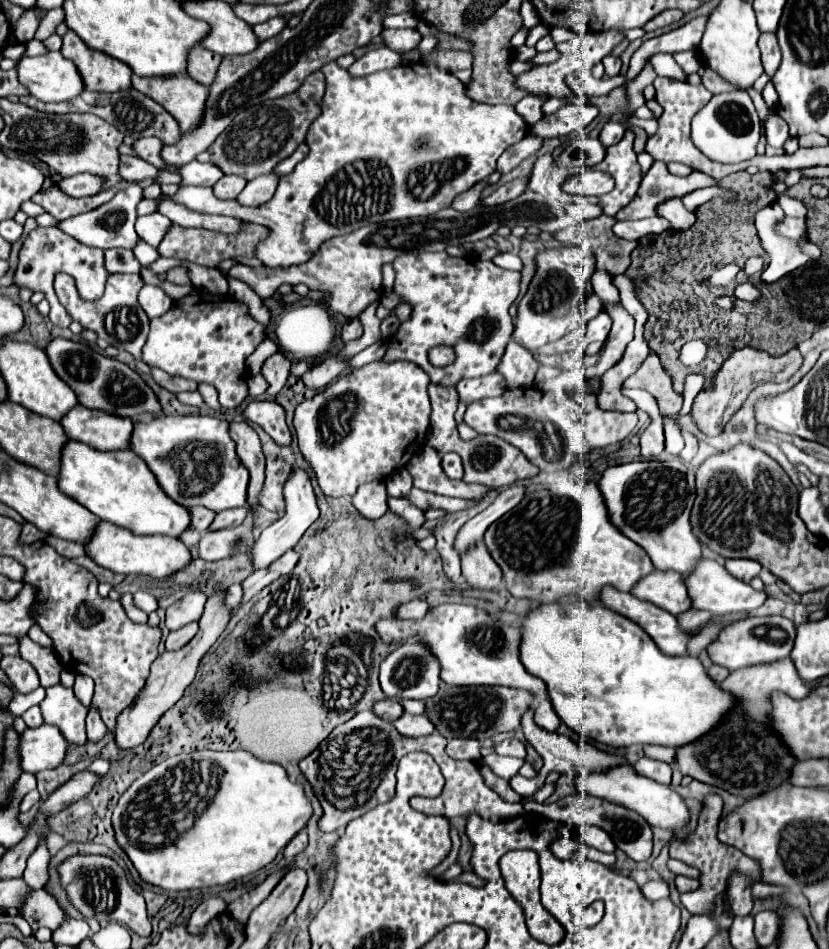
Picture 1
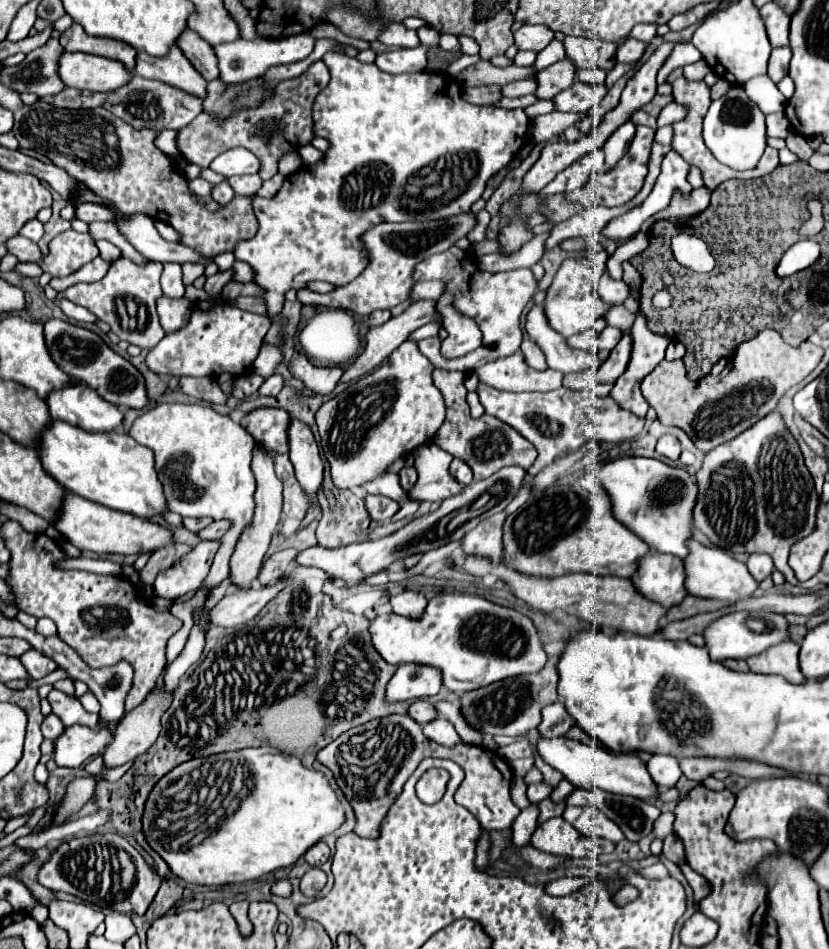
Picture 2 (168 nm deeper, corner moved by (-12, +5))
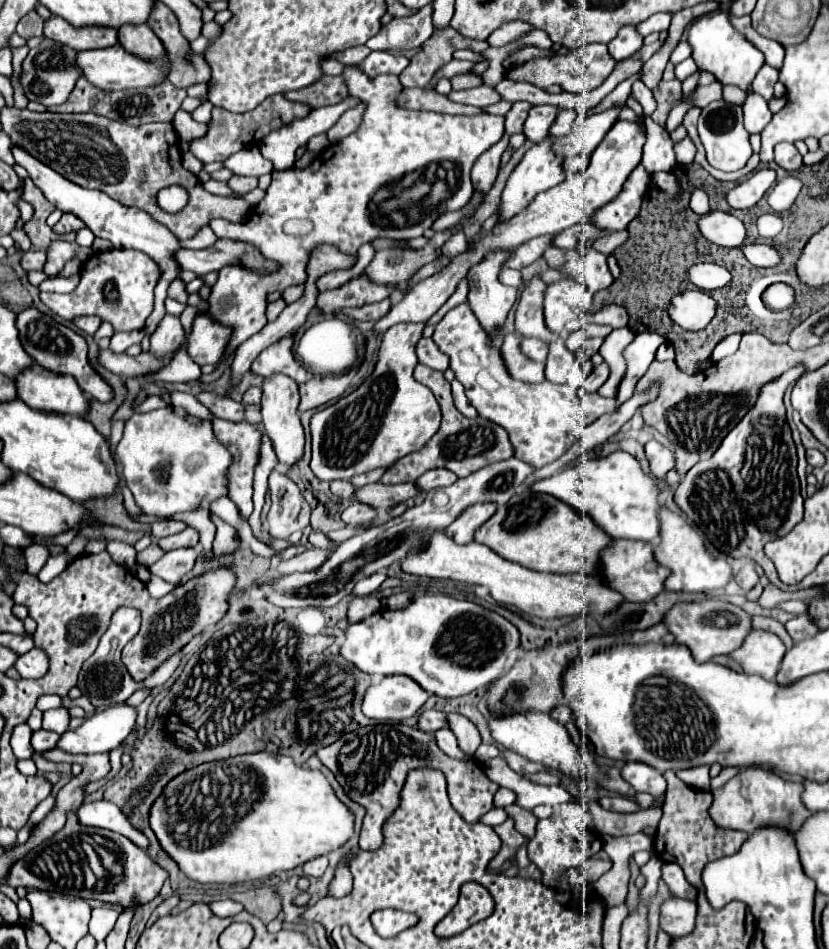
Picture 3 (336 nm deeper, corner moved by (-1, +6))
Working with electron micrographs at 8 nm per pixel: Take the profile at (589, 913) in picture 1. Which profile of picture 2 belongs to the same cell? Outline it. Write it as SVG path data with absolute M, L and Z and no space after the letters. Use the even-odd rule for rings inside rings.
M627 886L622 888L614 897L613 900L615 903L618 903L619 906L623 906L639 896L639 891L635 887Z

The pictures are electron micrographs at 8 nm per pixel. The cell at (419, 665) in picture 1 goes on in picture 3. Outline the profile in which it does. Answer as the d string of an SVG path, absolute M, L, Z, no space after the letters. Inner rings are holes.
M384 676L366 690L362 712L366 718L398 724L418 714L428 696L430 694L422 690L412 678Z

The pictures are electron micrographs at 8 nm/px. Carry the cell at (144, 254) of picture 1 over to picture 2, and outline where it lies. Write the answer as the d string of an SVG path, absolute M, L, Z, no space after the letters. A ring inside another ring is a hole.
M163 263L163 275L161 275L161 287L167 297L183 297L183 281L181 281L181 267L177 263Z

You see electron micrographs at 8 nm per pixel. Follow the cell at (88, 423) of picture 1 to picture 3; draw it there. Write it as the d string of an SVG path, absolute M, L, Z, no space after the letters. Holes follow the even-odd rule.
M38 364L22 370L16 378L18 398L36 410L84 416L88 412L88 398L78 388L76 380L66 374L50 372Z

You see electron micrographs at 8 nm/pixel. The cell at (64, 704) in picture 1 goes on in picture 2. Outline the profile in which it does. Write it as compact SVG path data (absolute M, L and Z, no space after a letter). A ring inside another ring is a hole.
M53 689L47 695L47 701L51 703L53 713L59 715L59 719L63 721L65 727L71 727L71 725L97 727L97 723L99 723L99 715L85 711L83 705L81 705L81 701L75 695L67 695L63 691Z

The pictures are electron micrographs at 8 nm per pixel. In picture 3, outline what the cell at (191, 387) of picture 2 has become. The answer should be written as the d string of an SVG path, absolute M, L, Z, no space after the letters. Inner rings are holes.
M202 392L196 396L214 416L222 418L222 420L230 420L230 422L242 422L246 420L246 412L244 412L244 404L234 402L232 398L222 398L222 396L214 396L210 392Z

